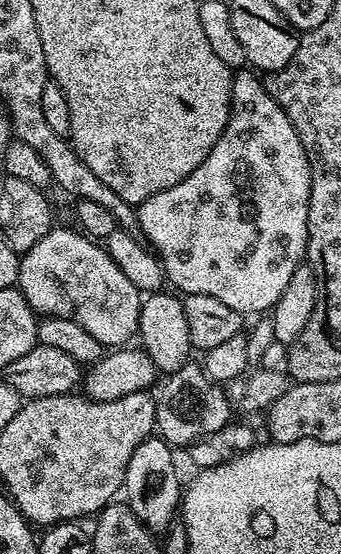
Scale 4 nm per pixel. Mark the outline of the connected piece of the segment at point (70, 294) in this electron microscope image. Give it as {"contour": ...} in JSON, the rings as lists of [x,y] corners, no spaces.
{"contour":[[[51,228],[50,233],[44,235],[40,243],[36,243],[36,247],[21,254],[17,288],[26,296],[35,314],[80,323],[80,327],[84,327],[84,331],[88,331],[88,335],[92,335],[92,339],[96,339],[103,347],[125,346],[129,342],[126,340],[138,332],[143,302],[140,290],[134,286],[132,279],[128,279],[128,275],[124,275],[124,271],[120,271],[120,267],[116,267],[114,260],[97,240],[78,231],[73,233],[70,229],[58,228]]]}

